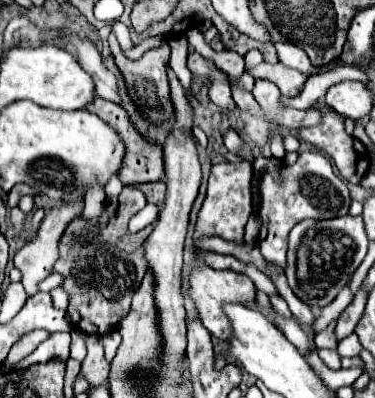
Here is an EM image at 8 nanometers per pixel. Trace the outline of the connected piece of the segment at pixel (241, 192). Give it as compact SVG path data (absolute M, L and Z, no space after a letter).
M225 161L211 167L207 197L195 225L195 239L215 235L237 245L245 243L243 233L245 233L247 219L251 215L251 177L253 177L253 167L249 161L237 161L237 163Z

